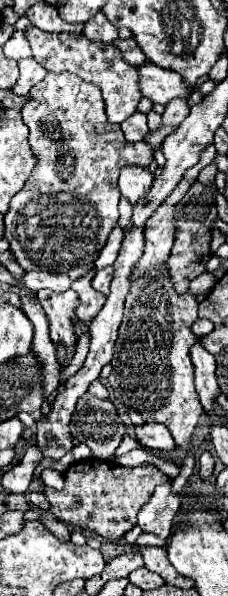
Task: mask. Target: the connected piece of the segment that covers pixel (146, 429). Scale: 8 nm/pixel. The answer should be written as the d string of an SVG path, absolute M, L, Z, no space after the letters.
M146 420L144 424L136 426L136 438L144 448L150 448L150 450L168 450L170 452L176 448L174 438L168 432L168 428L154 420Z

